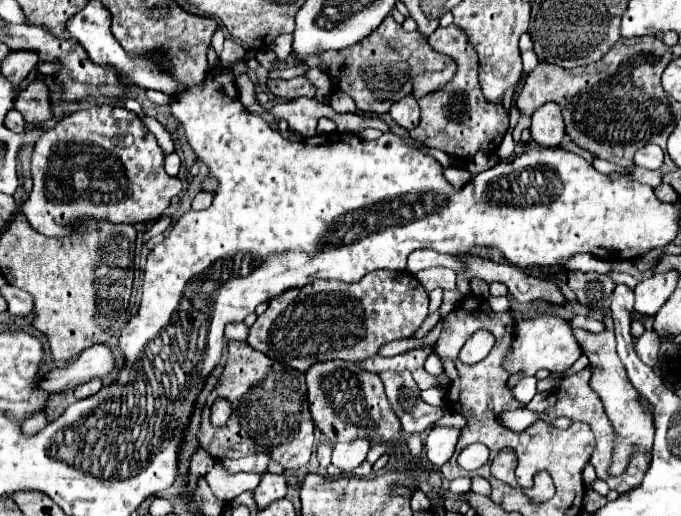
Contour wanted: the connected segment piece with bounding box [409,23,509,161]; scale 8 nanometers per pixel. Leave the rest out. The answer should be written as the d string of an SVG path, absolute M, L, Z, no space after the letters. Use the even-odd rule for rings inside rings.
M451 23L449 27L439 27L429 37L429 45L433 51L450 56L457 64L455 77L439 91L433 91L419 99L421 107L421 123L409 131L415 139L423 139L431 149L439 149L459 161L469 161L477 151L497 151L507 129L509 129L509 113L503 103L489 103L479 87L477 51L469 47L469 39L461 27Z

